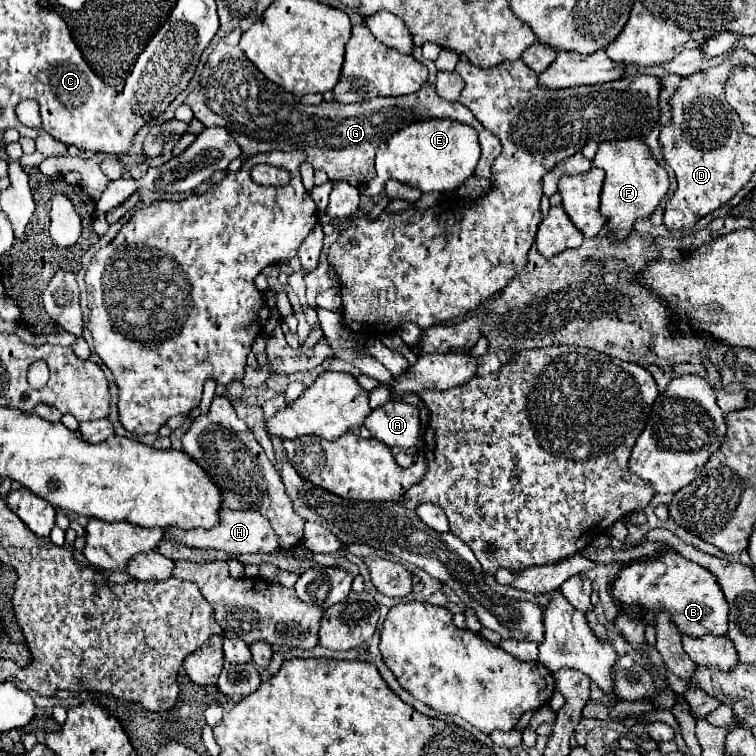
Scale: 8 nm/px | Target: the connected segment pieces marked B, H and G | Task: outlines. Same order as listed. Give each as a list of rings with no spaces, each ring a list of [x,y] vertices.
[[[672,548],[662,550],[654,558],[624,566],[612,586],[612,596],[630,608],[640,604],[640,608],[654,614],[668,614],[672,624],[692,638],[706,634],[726,636],[728,630],[728,604],[716,578],[702,566],[686,560],[682,554],[676,554]]]
[[[220,510],[220,522],[218,526],[204,530],[182,530],[182,528],[166,528],[166,536],[172,542],[182,542],[186,546],[194,548],[214,548],[214,550],[224,550],[228,554],[254,554],[254,552],[274,552],[278,550],[278,536],[274,530],[270,530],[270,524],[262,514],[254,510],[244,510],[244,512],[232,512],[232,510]]]
[[[232,30],[216,44],[200,74],[200,84],[194,88],[194,92],[188,94],[184,102],[194,110],[194,116],[204,126],[222,126],[230,130],[234,140],[238,140],[238,144],[242,146],[244,156],[274,150],[302,150],[314,170],[324,170],[332,180],[344,180],[352,186],[362,186],[364,182],[376,178],[374,154],[378,146],[386,142],[394,132],[414,122],[446,118],[468,124],[478,132],[482,156],[478,160],[474,176],[490,176],[490,166],[502,150],[498,136],[490,134],[478,122],[472,110],[458,100],[442,100],[432,84],[424,84],[418,92],[396,98],[374,98],[354,104],[332,100],[318,106],[304,106],[290,92],[284,92],[278,84],[270,82],[268,78],[264,78],[262,72],[256,70],[256,66],[244,56],[238,46],[240,34],[240,30]]]

